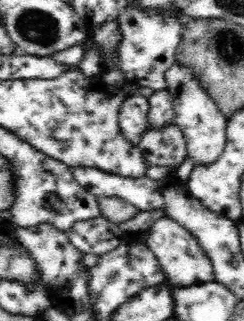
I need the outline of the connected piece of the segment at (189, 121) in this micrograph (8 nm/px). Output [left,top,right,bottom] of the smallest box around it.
[165,61,227,165]

